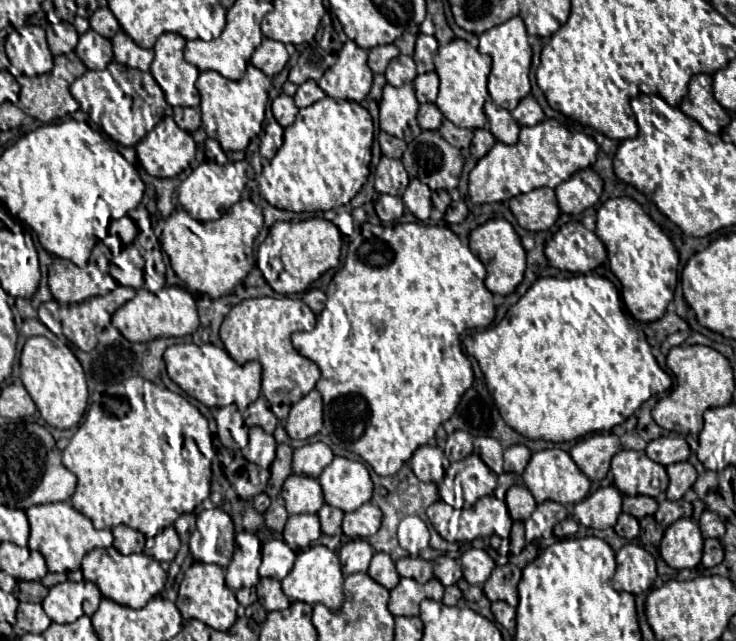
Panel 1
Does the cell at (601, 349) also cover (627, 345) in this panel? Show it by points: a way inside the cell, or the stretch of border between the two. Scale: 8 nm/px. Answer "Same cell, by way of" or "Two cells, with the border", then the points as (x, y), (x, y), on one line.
Same cell, by way of (614, 356)

